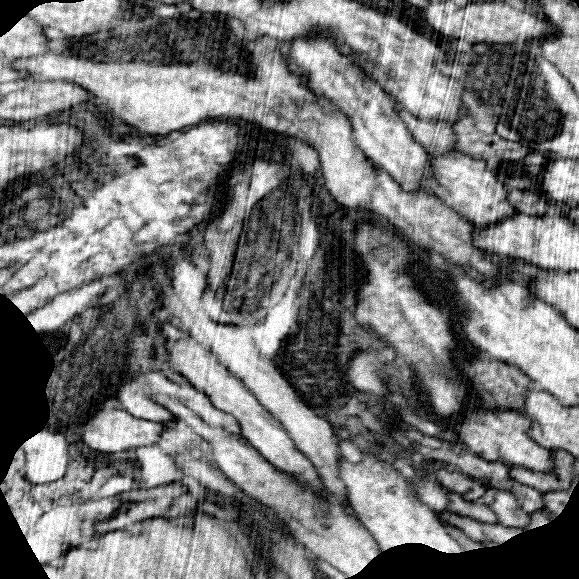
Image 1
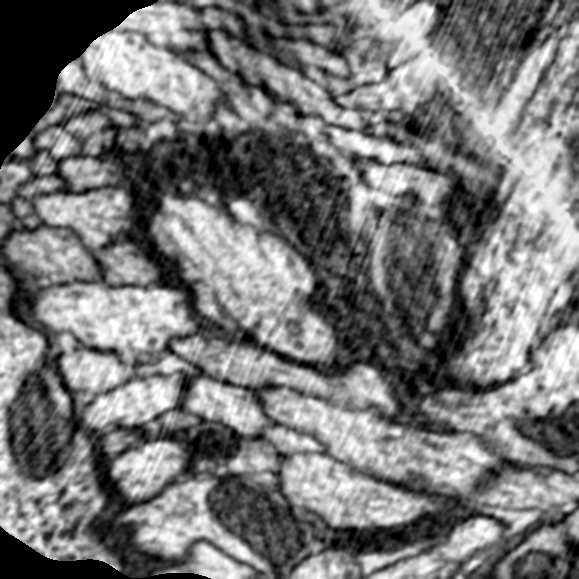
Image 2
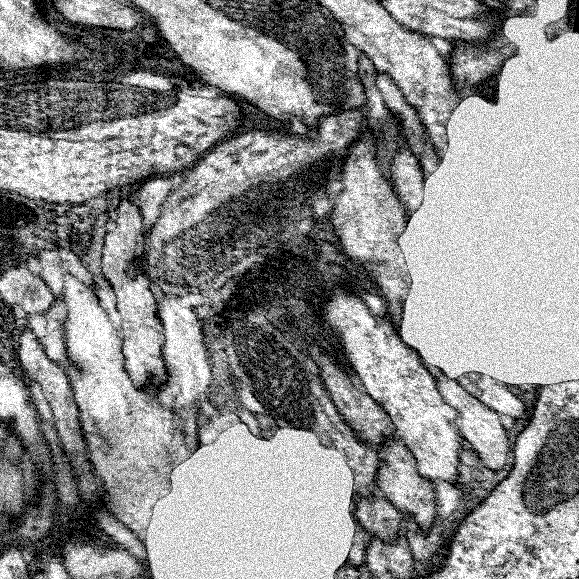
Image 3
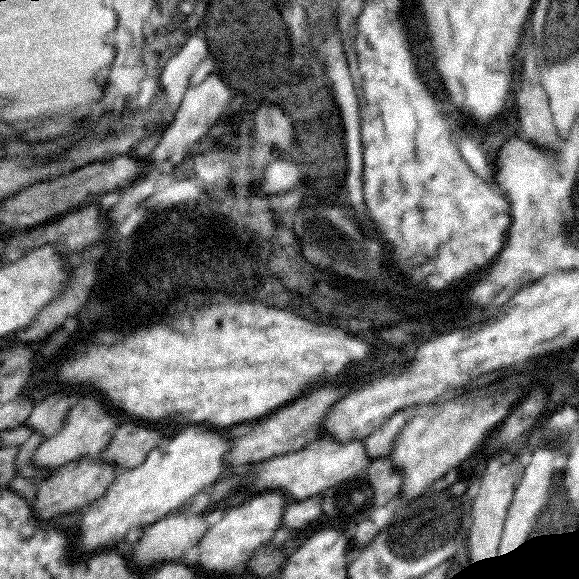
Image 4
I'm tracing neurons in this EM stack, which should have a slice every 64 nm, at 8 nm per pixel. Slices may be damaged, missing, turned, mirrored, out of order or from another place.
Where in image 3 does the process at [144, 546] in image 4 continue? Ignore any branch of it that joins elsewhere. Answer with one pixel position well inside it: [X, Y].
[479, 427]

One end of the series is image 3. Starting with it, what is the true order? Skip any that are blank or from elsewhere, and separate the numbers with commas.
3, 1, 2, 4

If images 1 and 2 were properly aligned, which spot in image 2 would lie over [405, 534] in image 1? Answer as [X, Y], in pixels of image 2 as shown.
[145, 69]

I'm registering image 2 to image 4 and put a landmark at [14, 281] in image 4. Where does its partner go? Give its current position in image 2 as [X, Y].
[153, 64]

